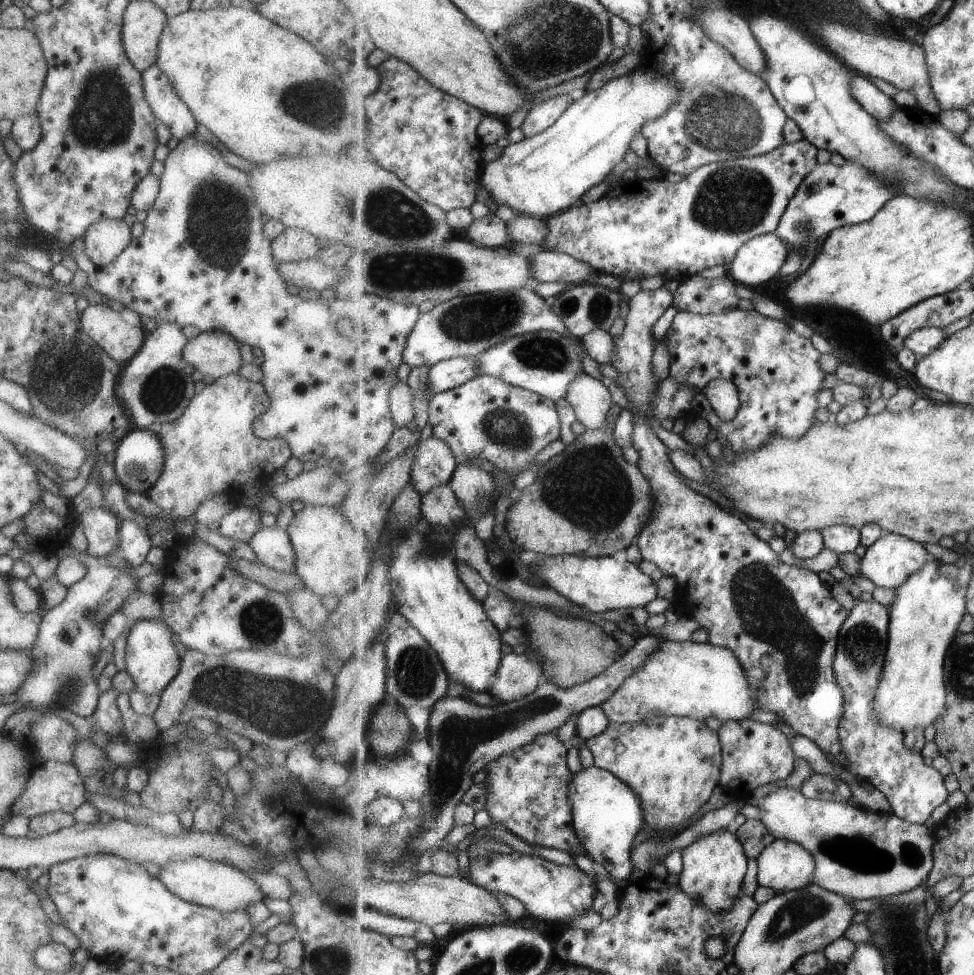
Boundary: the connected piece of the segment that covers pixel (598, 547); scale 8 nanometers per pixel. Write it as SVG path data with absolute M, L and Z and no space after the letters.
M615 408L608 416L606 426L590 429L578 435L566 450L557 453L542 466L536 481L514 495L516 502L508 511L506 530L510 540L521 550L558 556L578 554L589 557L623 556L624 550L643 534L655 512L654 486L638 464L630 464L624 456L625 446L614 435L621 409Z

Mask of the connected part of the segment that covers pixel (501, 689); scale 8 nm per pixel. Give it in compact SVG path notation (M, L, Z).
M510 653L503 658L499 674L490 687L490 694L502 703L511 703L530 696L545 681L543 666L526 653Z

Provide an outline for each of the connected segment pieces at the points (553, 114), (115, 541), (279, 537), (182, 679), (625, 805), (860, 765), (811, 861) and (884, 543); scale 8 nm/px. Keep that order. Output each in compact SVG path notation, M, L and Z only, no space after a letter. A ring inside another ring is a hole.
M575 93L562 94L533 107L522 126L525 137L536 136L554 126L568 111L568 108L575 104L578 97L579 94Z
M102 507L85 510L79 516L80 525L84 527L88 541L86 551L89 555L106 561L106 556L120 546L120 518Z
M262 526L249 540L249 545L257 560L266 566L283 573L295 572L296 553L284 529Z
M186 649L181 656L180 670L160 693L160 706L152 718L160 731L180 722L191 725L194 718L207 718L250 738L256 745L263 744L268 751L288 754L295 746L310 742L328 720L335 695L335 677L336 673L324 668L313 657L296 658L244 649L216 656Z
M596 766L575 773L570 796L575 805L575 825L588 855L614 877L622 880L630 878L636 870L632 850L634 840L647 824L642 797L616 773Z
M874 600L857 602L840 635L835 671L847 704L840 727L845 750L843 757L849 762L845 768L883 791L898 816L913 823L928 824L932 822L934 810L951 798L947 777L933 765L926 764L921 752L908 748L906 734L880 723L874 708L879 680L887 663L891 624L890 607Z
M776 839L759 856L759 881L778 893L796 891L814 884L817 860L803 844Z
M887 533L873 547L868 548L863 560L863 574L876 586L899 589L912 575L920 572L931 558L924 543L898 533Z

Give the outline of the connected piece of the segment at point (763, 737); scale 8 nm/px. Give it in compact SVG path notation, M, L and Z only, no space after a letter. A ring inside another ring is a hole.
M754 719L725 721L720 734L724 753L721 783L734 795L747 796L760 787L778 783L794 774L798 756L792 739L775 725Z

